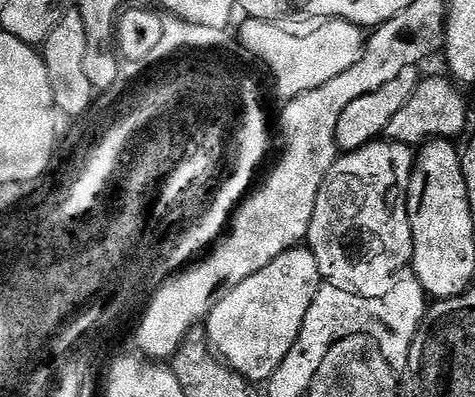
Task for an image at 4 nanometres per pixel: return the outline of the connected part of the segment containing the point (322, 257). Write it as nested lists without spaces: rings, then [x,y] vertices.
[[[378,138],[359,150],[338,155],[319,190],[307,237],[307,247],[319,262],[322,281],[358,292],[363,298],[381,298],[396,286],[397,271],[400,268],[408,269],[413,258],[409,179],[413,173],[414,159],[412,147],[388,138]]]

